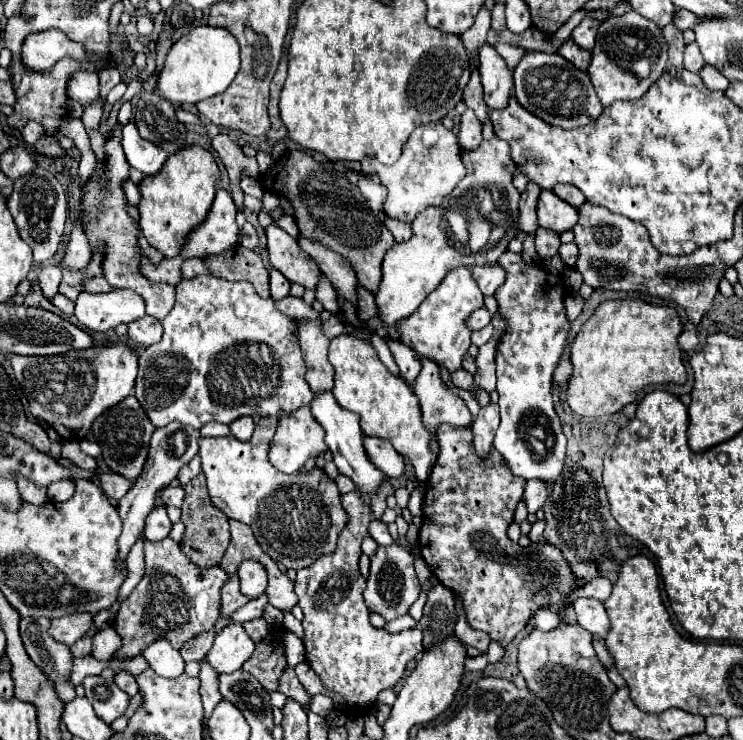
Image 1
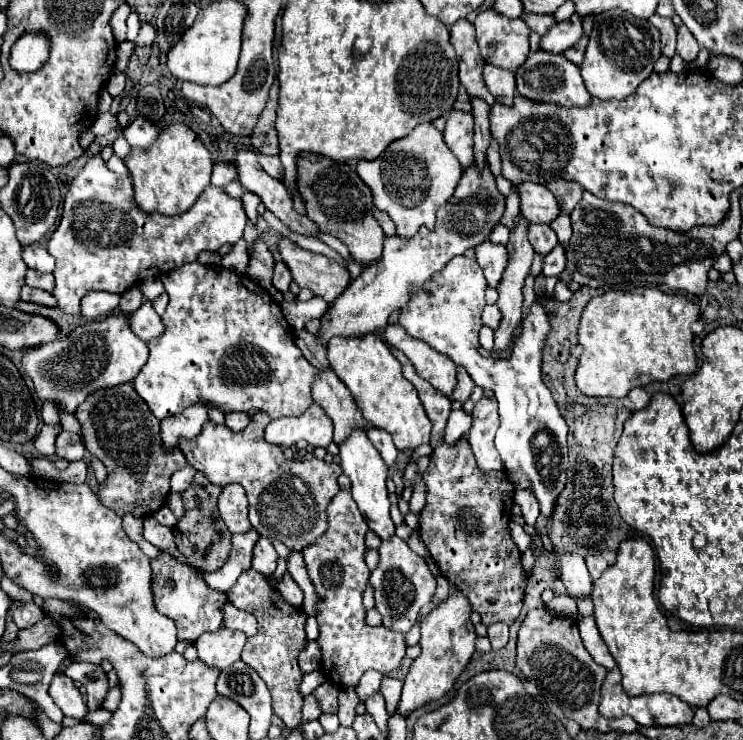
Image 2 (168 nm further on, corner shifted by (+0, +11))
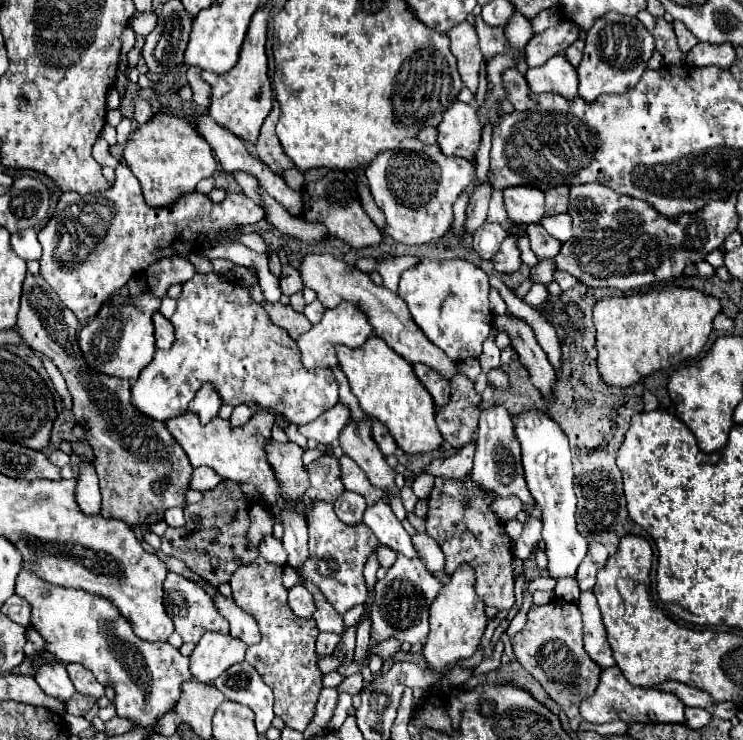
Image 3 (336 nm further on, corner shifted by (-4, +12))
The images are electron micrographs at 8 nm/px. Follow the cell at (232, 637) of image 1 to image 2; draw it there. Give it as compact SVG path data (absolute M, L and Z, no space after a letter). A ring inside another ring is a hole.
M222 627L216 633L204 633L194 643L198 651L198 659L208 667L224 669L240 659L240 651L246 643L246 635L240 631L230 631Z

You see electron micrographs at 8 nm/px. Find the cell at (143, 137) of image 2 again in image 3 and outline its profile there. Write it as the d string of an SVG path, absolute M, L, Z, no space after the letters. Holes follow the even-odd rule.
M138 100L136 102L136 112L134 112L134 120L140 124L140 126L144 126L146 122L150 122L150 118L154 116L154 112L152 112L152 108L150 108L150 104L146 102L146 100Z

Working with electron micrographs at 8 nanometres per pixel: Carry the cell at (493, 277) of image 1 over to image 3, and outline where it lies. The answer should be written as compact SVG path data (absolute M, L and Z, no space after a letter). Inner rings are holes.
M508 236L508 238L504 240L504 244L502 244L500 250L492 256L490 262L494 264L494 270L496 270L498 274L512 274L512 272L516 272L516 270L520 268L522 260L520 260L520 250L518 250L518 246L516 246L514 236Z

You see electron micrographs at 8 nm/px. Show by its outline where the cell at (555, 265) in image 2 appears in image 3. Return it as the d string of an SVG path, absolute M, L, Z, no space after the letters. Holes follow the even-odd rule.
M550 258L550 260L540 260L536 266L532 266L530 274L532 274L534 282L550 284L554 280L554 270L556 270L556 262Z

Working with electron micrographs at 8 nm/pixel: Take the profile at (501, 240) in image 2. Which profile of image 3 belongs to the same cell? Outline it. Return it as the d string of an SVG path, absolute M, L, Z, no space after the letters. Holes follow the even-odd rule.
M484 222L476 232L474 232L474 250L478 252L480 258L490 260L494 252L500 248L502 240L508 236L508 232L500 224L490 224Z

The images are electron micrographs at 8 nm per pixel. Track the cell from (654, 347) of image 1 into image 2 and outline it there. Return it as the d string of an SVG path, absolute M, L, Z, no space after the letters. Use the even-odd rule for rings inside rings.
M660 289L638 291L606 291L588 301L582 313L578 341L584 347L576 369L576 385L588 397L626 397L630 389L644 387L652 381L668 381L674 375L690 375L696 371L696 351L692 323L698 321L700 309L684 295L664 293Z

